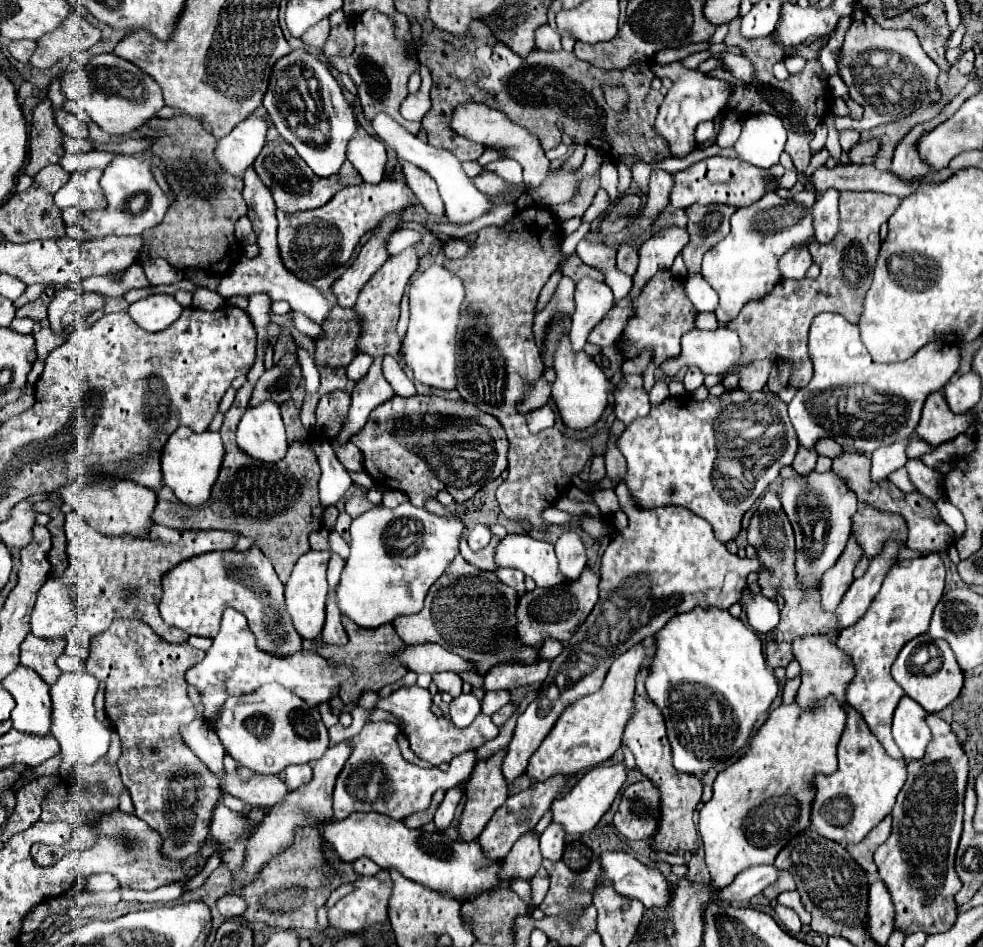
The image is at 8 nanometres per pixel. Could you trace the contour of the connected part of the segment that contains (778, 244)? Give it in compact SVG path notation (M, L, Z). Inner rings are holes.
M802 190L794 198L776 198L774 192L746 208L738 208L732 216L730 234L704 254L702 276L718 292L718 322L730 322L748 302L766 298L782 280L778 260L794 246L808 244L814 238L812 206L818 200L814 190Z

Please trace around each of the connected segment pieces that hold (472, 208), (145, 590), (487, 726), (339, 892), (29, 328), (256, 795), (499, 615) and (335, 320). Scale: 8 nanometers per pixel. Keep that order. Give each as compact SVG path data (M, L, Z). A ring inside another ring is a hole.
M376 114L372 120L372 134L386 142L386 146L390 146L398 158L402 162L412 162L416 166L420 166L422 170L428 170L428 174L432 174L432 178L436 180L438 184L438 190L440 190L440 196L444 200L444 206L446 206L446 216L450 218L452 224L456 222L470 222L478 216L482 216L484 212L488 212L492 208L492 204L488 202L488 198L472 184L472 178L468 178L460 166L460 160L454 156L454 154L448 154L448 150L440 150L440 148L434 148L430 146L428 142L422 142L418 136L410 134L404 126L400 126L398 122L392 120L392 116L388 114Z
M76 512L66 514L64 532L68 538L70 566L64 576L54 578L38 590L38 600L32 610L30 630L40 638L62 638L66 630L78 624L86 626L94 636L106 630L114 618L136 618L146 622L166 642L182 644L188 640L188 634L168 626L158 612L162 574L186 558L212 550L230 550L240 538L240 534L228 530L174 530L160 524L150 526L150 534L144 536L106 536L94 532ZM66 594L72 596L70 610L66 610Z
M418 684L414 686L400 686L398 690L394 690L388 698L380 698L378 692L364 692L358 700L356 706L362 708L382 708L386 712L390 712L392 716L396 716L402 724L402 730L410 742L412 752L430 762L432 766L440 766L442 762L450 762L454 756L468 752L468 750L476 750L480 748L484 742L494 740L500 734L500 728L486 716L480 714L468 728L460 730L456 728L450 720L446 720L444 716L436 716L432 714L432 696L428 692L428 688L420 688Z
M342 884L342 886L338 886L338 888L336 888L336 890L330 894L330 898L326 900L326 908L330 910L330 908L332 908L332 906L334 906L334 904L336 904L336 902L342 898L342 896L346 896L346 894L348 894L352 888L354 888L352 884Z
M14 318L10 328L16 330L18 334L32 334L34 332L34 320L30 320L30 318Z
M228 754L224 757L224 766L226 766L226 774L222 780L226 782L226 790L252 806L272 808L278 800L284 800L288 794L284 780L280 780L278 776L254 774L250 782L240 782L236 774L236 760Z
M456 556L452 566L448 566L442 578L438 578L436 584L432 584L428 590L422 612L396 618L392 624L406 644L440 644L446 650L462 656L466 662L474 664L476 674L484 676L492 666L502 662L540 662L542 642L530 648L518 642L516 606L518 594L514 588L502 584L494 572L480 570L468 564L462 556Z
M334 306L324 324L320 324L322 336L316 340L316 368L346 368L356 356L356 342L360 338L360 326L354 310L340 310Z

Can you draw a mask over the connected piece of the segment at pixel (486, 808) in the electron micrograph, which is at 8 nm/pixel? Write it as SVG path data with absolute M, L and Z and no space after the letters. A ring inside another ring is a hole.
M504 750L486 762L478 762L470 782L466 784L468 800L458 822L458 838L462 842L476 840L484 826L490 822L492 814L508 798L506 780L500 774L500 758L504 758Z

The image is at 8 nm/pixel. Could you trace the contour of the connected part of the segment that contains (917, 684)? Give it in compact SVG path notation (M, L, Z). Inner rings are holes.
M920 634L912 638L904 648L900 650L896 662L892 664L892 678L904 688L904 692L914 698L924 710L928 712L940 712L950 702L956 700L956 696L962 690L964 674L954 658L952 648L946 640L934 640L928 634Z

